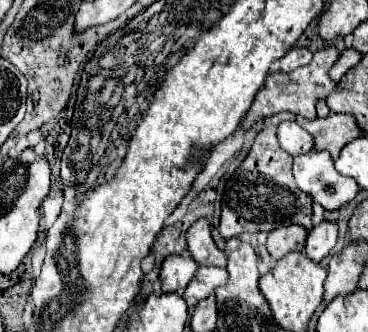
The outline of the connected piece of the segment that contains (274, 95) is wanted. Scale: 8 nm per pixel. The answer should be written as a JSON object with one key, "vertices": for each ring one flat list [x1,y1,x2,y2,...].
{"vertices":[[331,45,331,47,317,51,309,65,303,65,291,73,279,73,279,71,269,73,263,89,257,93,251,109,243,117,241,127,249,129,259,117,269,117,269,115,275,115,281,111,289,111,289,113,295,113,295,115,301,115,307,119,315,119,317,117,317,101,327,99,331,93,335,93,339,89,339,83,331,81,331,77,329,77,329,71,337,63,339,57,341,57,341,51,335,45]]}

